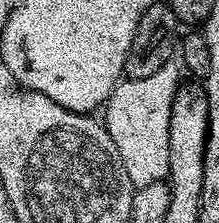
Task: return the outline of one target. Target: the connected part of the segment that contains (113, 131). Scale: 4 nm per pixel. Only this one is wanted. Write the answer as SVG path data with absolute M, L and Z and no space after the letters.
M163 69L146 82L131 83L124 86L112 99L108 132L119 142L122 151L121 164L129 176L132 186L148 186L162 182L168 177L169 133L167 132L167 105L174 89L175 74Z

